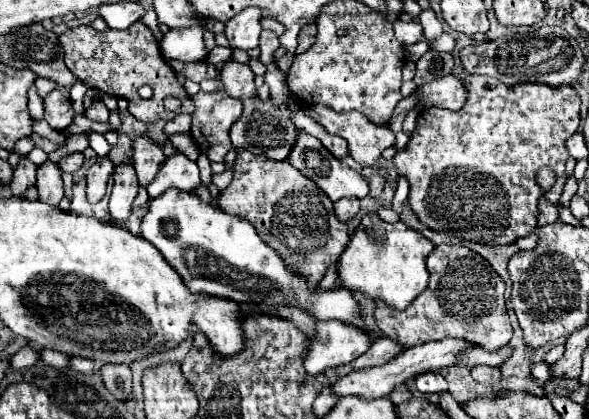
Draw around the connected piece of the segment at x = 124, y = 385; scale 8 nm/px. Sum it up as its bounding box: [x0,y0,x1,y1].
[100,365,132,401]

